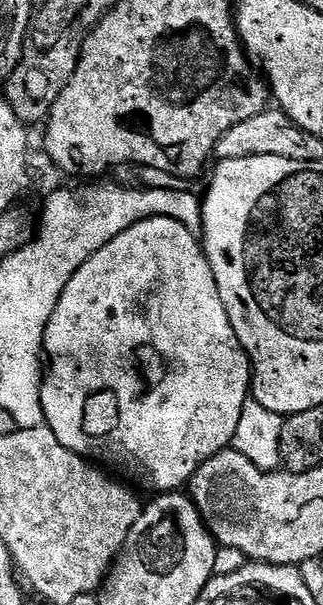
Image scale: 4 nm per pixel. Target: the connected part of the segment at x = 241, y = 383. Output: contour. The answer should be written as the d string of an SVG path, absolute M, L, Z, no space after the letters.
M152 217L134 223L124 233L108 241L108 245L101 247L92 258L84 261L84 265L80 265L80 269L64 289L46 326L42 345L44 359L48 364L42 381L45 426L56 433L56 441L60 441L64 449L72 449L72 453L83 459L93 461L111 472L119 471L114 473L127 475L122 476L127 480L135 479L136 482L143 483L148 490L154 491L150 493L174 493L187 486L189 479L205 459L227 450L233 444L236 425L240 421L240 409L244 409L252 391L250 358L246 356L246 351L236 337L236 329L232 329L232 321L228 321L228 309L224 309L224 301L220 301L220 289L216 289L216 277L212 277L212 265L208 265L199 236L188 233L188 229L180 225L180 221L172 221L168 217Z

